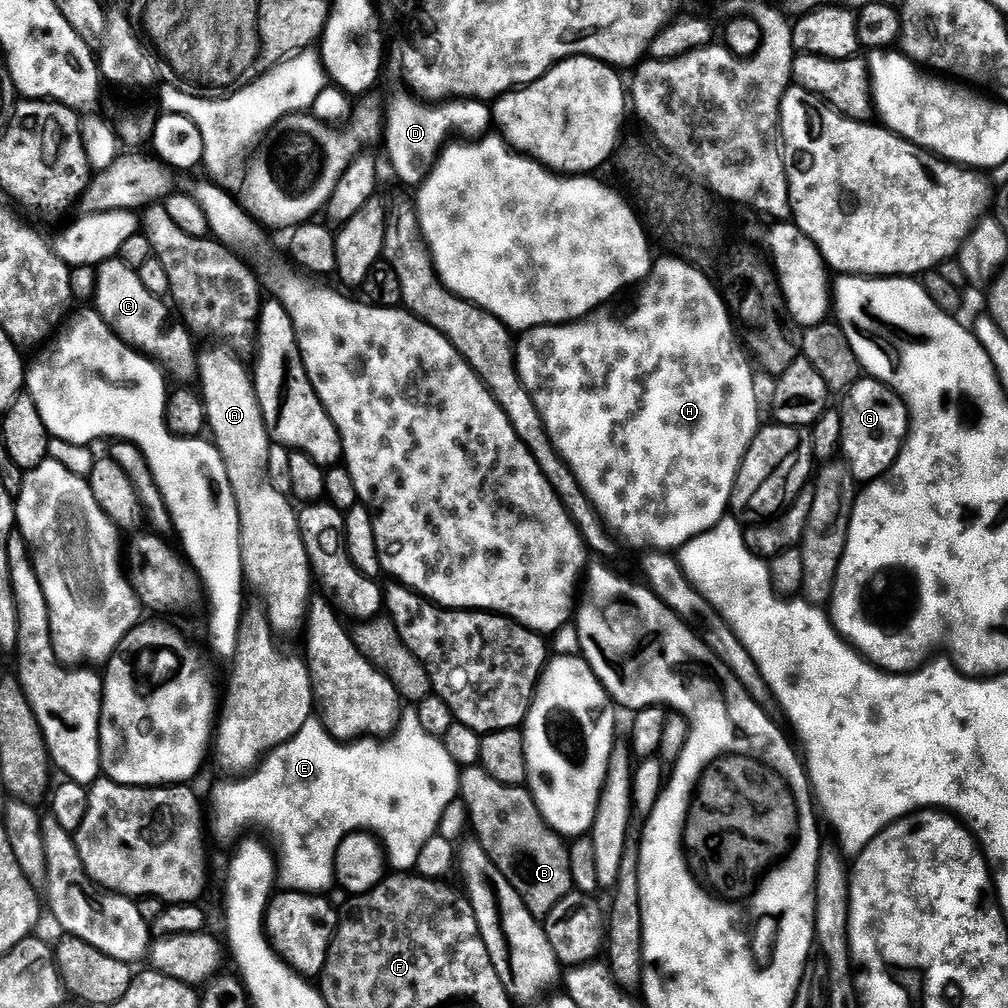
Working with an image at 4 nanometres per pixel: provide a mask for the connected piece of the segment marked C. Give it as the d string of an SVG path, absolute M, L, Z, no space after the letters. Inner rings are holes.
M107 260L105 264L99 265L100 273L96 276L95 311L99 312L100 317L125 344L129 344L138 352L143 352L148 359L155 360L173 381L195 381L198 376L197 341L177 319L173 309L167 303L164 305L164 300L159 295L151 293L142 284L137 269L123 264L122 260Z

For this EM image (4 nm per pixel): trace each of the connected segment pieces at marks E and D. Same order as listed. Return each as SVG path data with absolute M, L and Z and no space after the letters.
M408 706L403 709L399 724L396 725L395 732L391 736L380 738L365 738L355 742L341 742L326 730L326 726L319 718L313 718L294 734L282 746L278 746L273 752L268 753L260 761L255 770L249 771L243 778L236 778L233 784L220 784L212 792L212 812L216 815L216 836L220 840L232 840L235 836L243 837L247 828L261 828L264 832L269 832L276 839L275 851L278 853L278 884L281 889L291 890L294 892L304 892L311 894L327 893L328 887L333 887L336 879L336 851L342 842L351 832L366 831L378 837L383 844L387 855L393 861L408 860L408 864L415 866L418 862L418 856L422 849L434 836L440 831L440 824L443 821L443 815L446 814L446 808L450 806L460 795L460 774L461 767L450 758L446 750L443 739L439 735L431 736L428 733L426 725L420 721L420 716L415 712L415 707Z
M407 95L396 96L387 104L382 144L388 147L388 160L397 178L404 184L419 186L432 173L449 141L459 138L464 142L475 142L489 135L494 121L491 107L482 100L450 100L431 104L421 102L415 95Z

